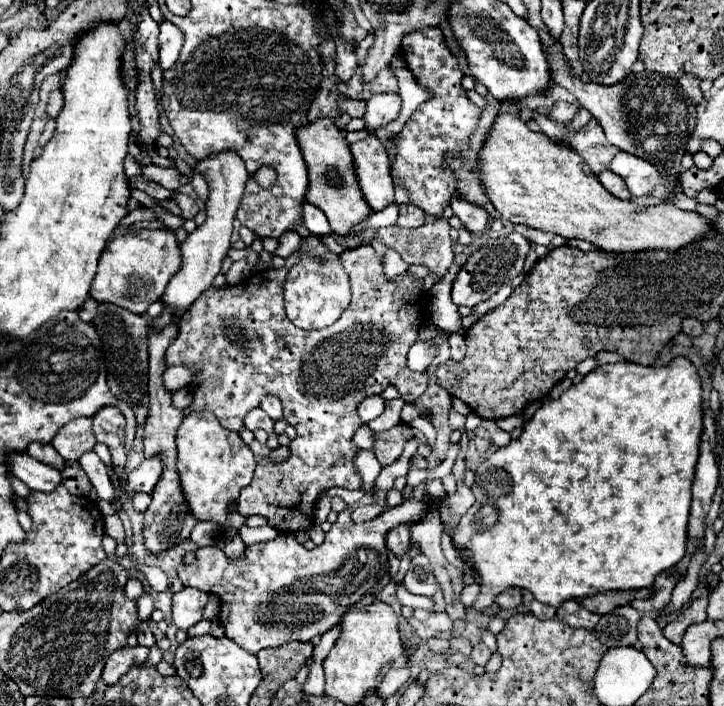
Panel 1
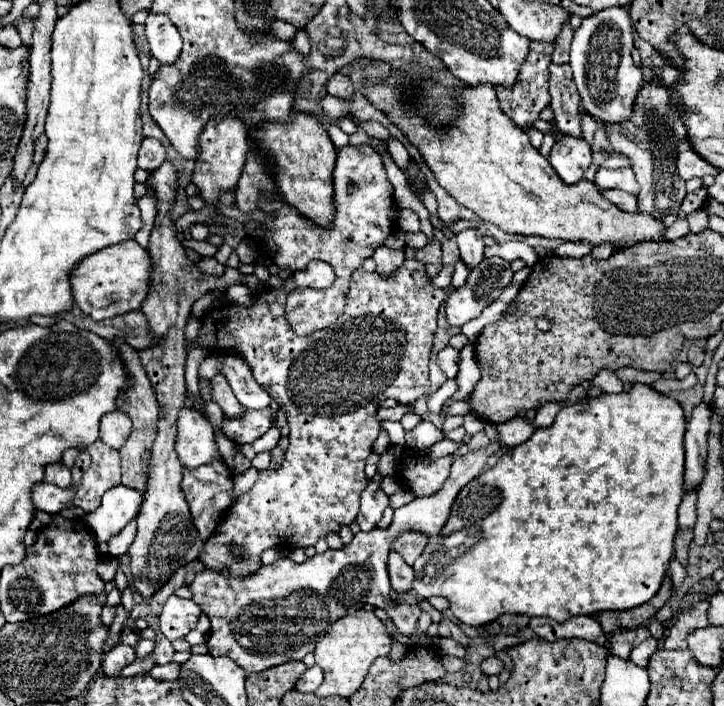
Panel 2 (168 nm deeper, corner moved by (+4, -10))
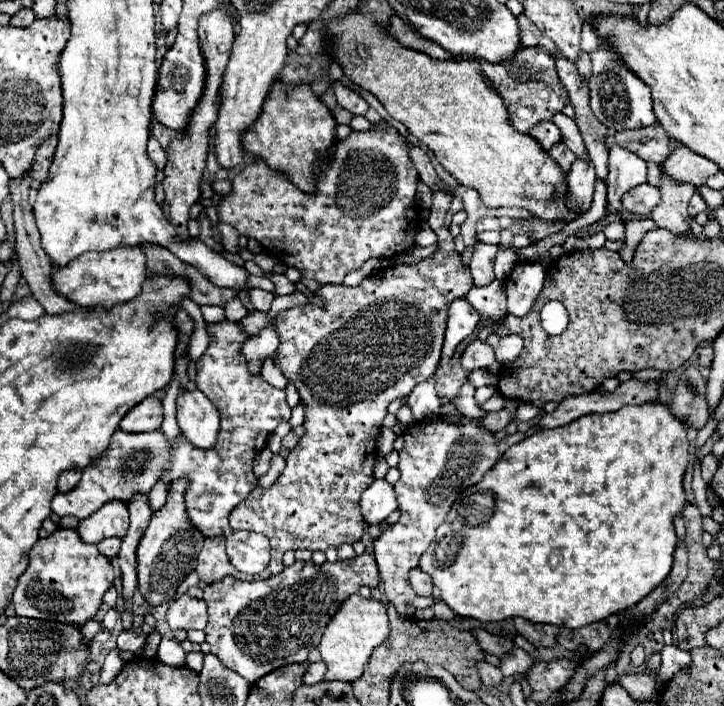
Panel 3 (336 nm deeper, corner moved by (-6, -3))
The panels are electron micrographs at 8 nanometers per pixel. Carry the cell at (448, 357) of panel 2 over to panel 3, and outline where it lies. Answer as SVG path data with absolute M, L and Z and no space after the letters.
M478 339L472 341L464 349L464 353L460 357L460 365L466 373L470 373L474 369L480 369L480 367L490 367L494 373L498 373L498 369L500 369L500 363L494 359L492 347L486 345L484 341L478 341Z

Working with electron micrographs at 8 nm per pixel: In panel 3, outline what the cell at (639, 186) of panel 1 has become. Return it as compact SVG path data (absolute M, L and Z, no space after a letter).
M612 147L610 149L610 161L608 161L608 211L614 213L614 207L620 205L622 195L636 187L646 183L646 161L642 161L636 153L630 153L624 147Z

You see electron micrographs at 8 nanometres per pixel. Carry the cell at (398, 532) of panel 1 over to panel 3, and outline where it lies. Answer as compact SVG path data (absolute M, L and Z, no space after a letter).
M414 567L410 571L410 583L412 583L412 589L418 593L418 595L424 595L424 597L430 597L432 595L432 581L430 581L430 575L424 573L420 567Z

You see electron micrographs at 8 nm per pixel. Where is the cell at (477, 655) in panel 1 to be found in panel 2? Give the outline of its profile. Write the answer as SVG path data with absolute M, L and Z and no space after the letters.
M492 656L492 658L482 660L480 668L482 668L482 672L484 672L486 676L490 676L490 674L500 674L500 672L502 672L502 668L504 668L504 664L502 664L502 660L500 660L500 658Z

